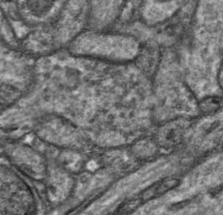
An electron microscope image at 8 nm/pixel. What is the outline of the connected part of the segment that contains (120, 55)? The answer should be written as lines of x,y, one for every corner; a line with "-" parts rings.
88,28
79,33
68,45
75,56
104,59
114,63
132,62
142,44
135,37
111,31
96,32

